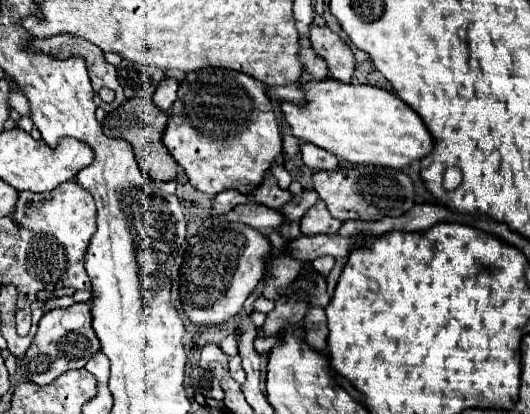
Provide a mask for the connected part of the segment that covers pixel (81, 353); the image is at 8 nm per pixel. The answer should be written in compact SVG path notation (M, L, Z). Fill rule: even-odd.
M74 303L68 309L52 309L40 319L36 337L24 359L18 361L18 369L28 377L28 381L36 385L48 385L66 371L82 369L96 351L100 351L100 343L92 329L90 305Z

